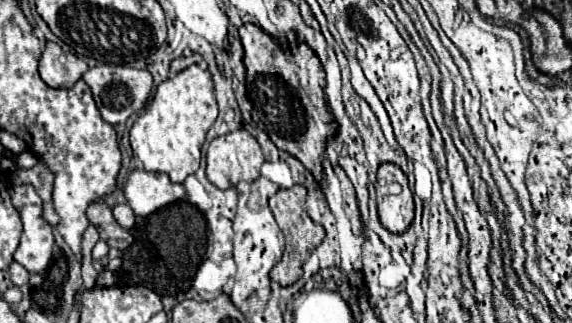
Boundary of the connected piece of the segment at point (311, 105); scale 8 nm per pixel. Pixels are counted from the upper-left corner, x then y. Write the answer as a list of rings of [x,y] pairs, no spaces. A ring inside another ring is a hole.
[[[243,24],[239,28],[239,36],[241,36],[243,48],[245,48],[247,96],[253,102],[253,110],[255,110],[259,122],[263,122],[265,132],[269,134],[269,138],[273,140],[273,144],[279,150],[285,150],[291,156],[295,156],[315,176],[315,180],[321,182],[323,152],[325,152],[325,146],[327,146],[327,138],[331,134],[335,134],[335,130],[337,130],[337,122],[329,114],[329,110],[325,106],[325,100],[323,100],[325,72],[323,72],[323,66],[321,66],[319,58],[305,44],[297,44],[291,50],[277,46],[269,34],[265,34],[261,28],[257,28],[253,24]]]

